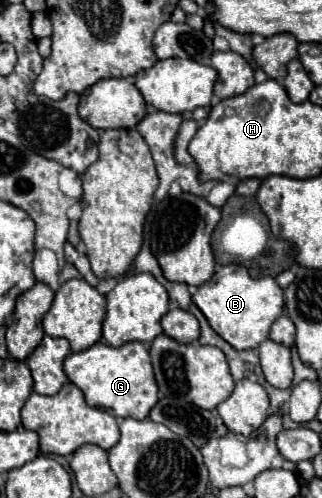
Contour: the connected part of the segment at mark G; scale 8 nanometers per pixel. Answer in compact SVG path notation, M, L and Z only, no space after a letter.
M95 342L83 352L69 354L63 368L67 378L81 388L89 406L105 408L113 416L147 418L149 410L157 404L157 384L153 378L149 350L141 342L127 342L119 348Z

